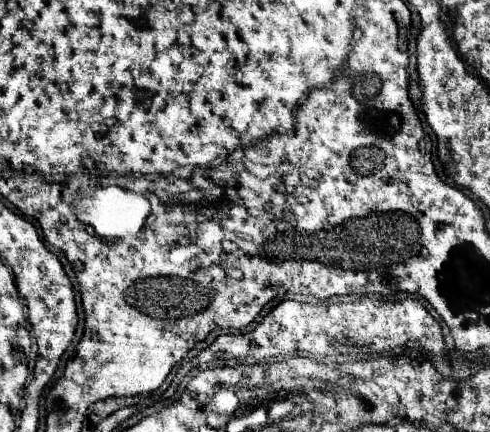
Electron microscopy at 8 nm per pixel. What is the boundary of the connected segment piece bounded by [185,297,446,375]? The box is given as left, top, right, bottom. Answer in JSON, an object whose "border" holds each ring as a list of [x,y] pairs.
{"border":[[[406,297],[406,299],[400,299],[400,301],[384,301],[384,299],[362,299],[362,301],[356,301],[356,303],[336,303],[336,305],[308,305],[308,303],[300,303],[300,301],[282,301],[282,303],[280,303],[280,305],[278,305],[278,307],[274,307],[274,311],[272,311],[272,313],[268,313],[268,315],[266,315],[266,317],[264,317],[264,319],[262,319],[262,325],[258,325],[258,327],[256,327],[256,329],[254,329],[254,331],[252,331],[252,333],[244,333],[244,335],[220,335],[220,337],[218,337],[218,339],[216,339],[216,341],[214,341],[214,343],[212,343],[212,345],[208,346],[206,349],[201,351],[192,361],[187,363],[187,365],[185,366],[185,370],[189,370],[188,373],[186,374],[186,375],[188,375],[190,373],[190,371],[195,367],[198,368],[198,373],[200,373],[201,371],[204,371],[206,369],[213,369],[216,367],[236,367],[236,366],[242,365],[242,364],[244,364],[244,365],[259,365],[259,364],[271,365],[272,363],[285,361],[286,358],[288,358],[290,355],[296,355],[297,353],[300,357],[314,359],[315,361],[318,361],[318,363],[326,363],[326,365],[335,365],[335,357],[337,355],[338,365],[344,365],[344,363],[354,363],[354,361],[370,361],[370,359],[376,359],[376,357],[378,357],[378,354],[380,353],[380,351],[392,351],[392,349],[394,349],[394,347],[398,347],[398,345],[402,345],[402,343],[406,343],[406,341],[408,341],[408,339],[414,339],[414,341],[422,341],[422,343],[424,343],[424,347],[426,347],[426,349],[428,349],[428,351],[432,351],[432,353],[434,353],[434,355],[440,355],[440,353],[446,353],[446,347],[444,347],[444,341],[442,341],[442,333],[440,333],[440,327],[438,327],[438,321],[436,321],[436,319],[434,319],[434,317],[432,317],[432,315],[430,315],[430,313],[428,313],[428,311],[426,311],[426,309],[424,309],[424,307],[422,307],[422,303],[420,303],[420,301],[418,301],[418,299],[412,299],[412,297]]]}

